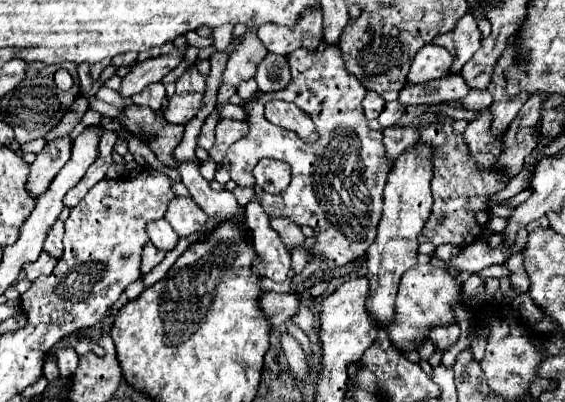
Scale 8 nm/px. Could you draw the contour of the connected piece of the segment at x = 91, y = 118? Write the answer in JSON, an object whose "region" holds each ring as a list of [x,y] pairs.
{"region":[[[92,109],[89,110],[84,114],[81,122],[74,128],[74,130],[70,133],[71,139],[75,140],[81,133],[86,126],[90,125],[98,125],[101,122],[101,115]]]}

